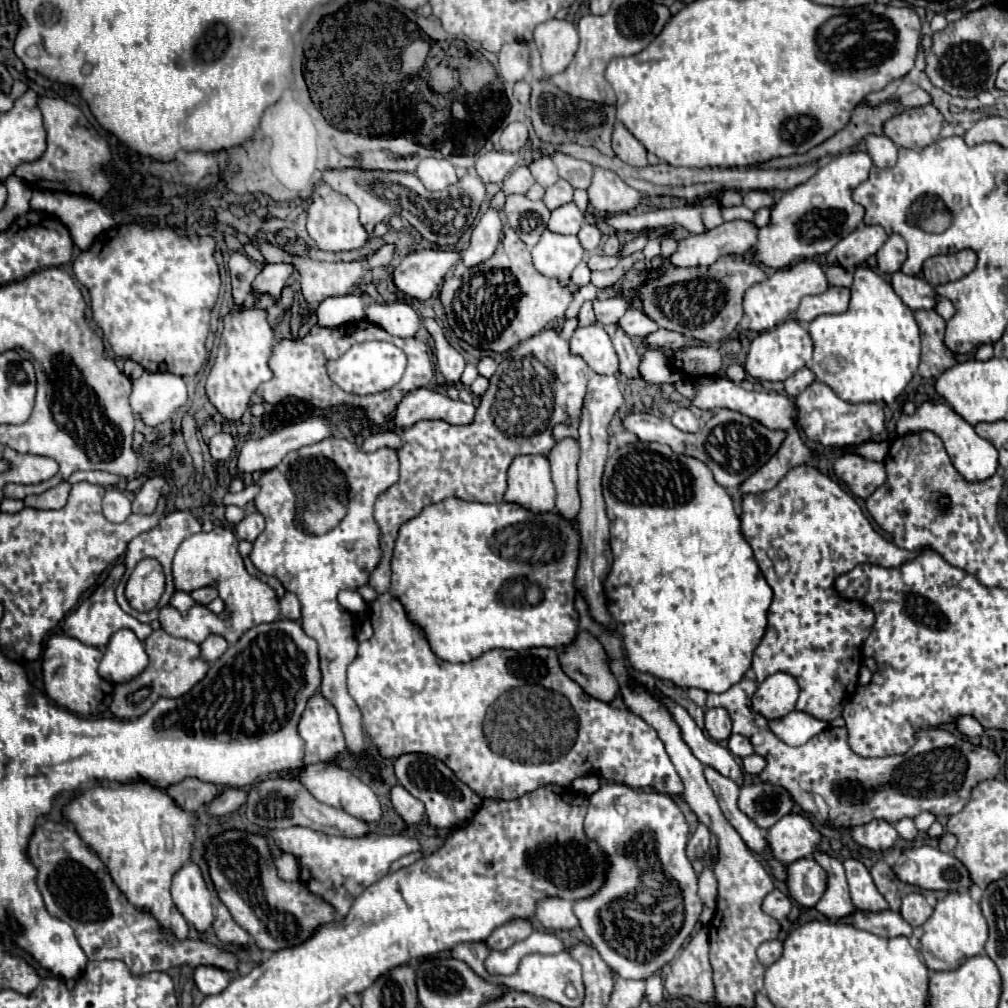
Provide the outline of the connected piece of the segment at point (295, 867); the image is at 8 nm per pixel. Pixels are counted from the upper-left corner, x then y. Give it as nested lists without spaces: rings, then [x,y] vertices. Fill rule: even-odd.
[[[281,854],[275,860],[275,866],[277,866],[279,876],[283,876],[283,880],[299,880],[299,864],[297,864],[295,856]]]

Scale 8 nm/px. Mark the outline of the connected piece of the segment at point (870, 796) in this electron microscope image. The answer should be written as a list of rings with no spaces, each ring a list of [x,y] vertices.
[[[743,678],[735,686],[731,686],[723,694],[709,694],[707,696],[707,708],[725,708],[733,720],[733,732],[747,736],[755,748],[755,754],[763,756],[767,760],[765,770],[759,774],[763,782],[777,784],[785,788],[793,802],[801,806],[807,814],[817,816],[817,806],[813,802],[813,794],[819,794],[825,804],[829,806],[829,816],[827,822],[833,826],[859,826],[867,824],[875,818],[883,818],[891,824],[899,822],[901,818],[915,818],[921,812],[931,812],[935,816],[953,816],[957,814],[969,800],[971,790],[989,778],[995,778],[999,772],[999,756],[985,748],[985,746],[973,746],[969,740],[943,730],[943,728],[929,728],[921,730],[917,734],[915,746],[901,756],[885,756],[885,758],[863,758],[857,756],[849,744],[847,744],[847,728],[825,728],[821,734],[813,736],[807,744],[803,746],[787,746],[781,742],[767,726],[767,720],[759,716],[755,710],[751,710],[751,696],[757,688],[757,682],[751,678]]]

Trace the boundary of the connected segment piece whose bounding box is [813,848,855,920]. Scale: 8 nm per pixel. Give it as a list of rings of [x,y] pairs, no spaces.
[[[819,848],[813,852],[813,858],[827,872],[827,890],[815,908],[829,920],[837,920],[837,918],[843,918],[843,916],[855,912],[855,906],[851,904],[851,898],[849,898],[843,864],[839,860],[827,856]]]

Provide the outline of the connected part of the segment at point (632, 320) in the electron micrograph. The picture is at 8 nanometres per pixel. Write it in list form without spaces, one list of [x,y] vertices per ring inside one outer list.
[[[641,300],[635,302],[635,308],[625,312],[623,318],[619,320],[619,328],[627,334],[627,336],[647,336],[651,332],[655,332],[659,326],[647,318],[643,312],[641,312]]]

